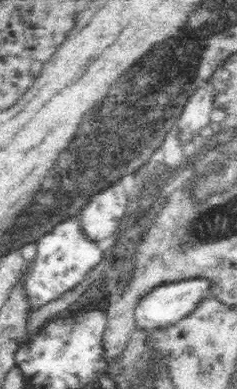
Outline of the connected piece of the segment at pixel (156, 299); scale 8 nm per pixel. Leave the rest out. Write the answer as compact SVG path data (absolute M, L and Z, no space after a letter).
M196 276L179 279L177 282L159 285L145 294L137 305L137 326L145 328L159 328L175 324L178 320L189 316L199 308L203 300L210 299L215 295L215 279L207 276Z

